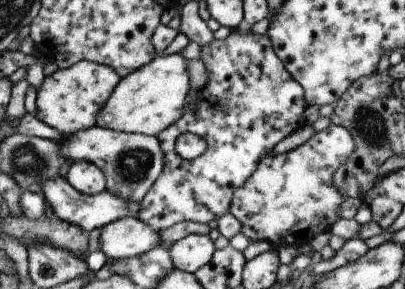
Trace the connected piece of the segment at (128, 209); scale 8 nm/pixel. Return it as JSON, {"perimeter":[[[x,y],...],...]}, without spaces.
{"perimeter":[[[56,175],[39,184],[43,199],[50,204],[54,217],[61,221],[72,223],[79,226],[82,231],[90,232],[93,228],[105,227],[109,222],[115,221],[122,217],[135,217],[138,210],[138,203],[126,203],[120,200],[120,197],[111,195],[104,190],[95,195],[85,195],[68,184],[68,181]]]}

